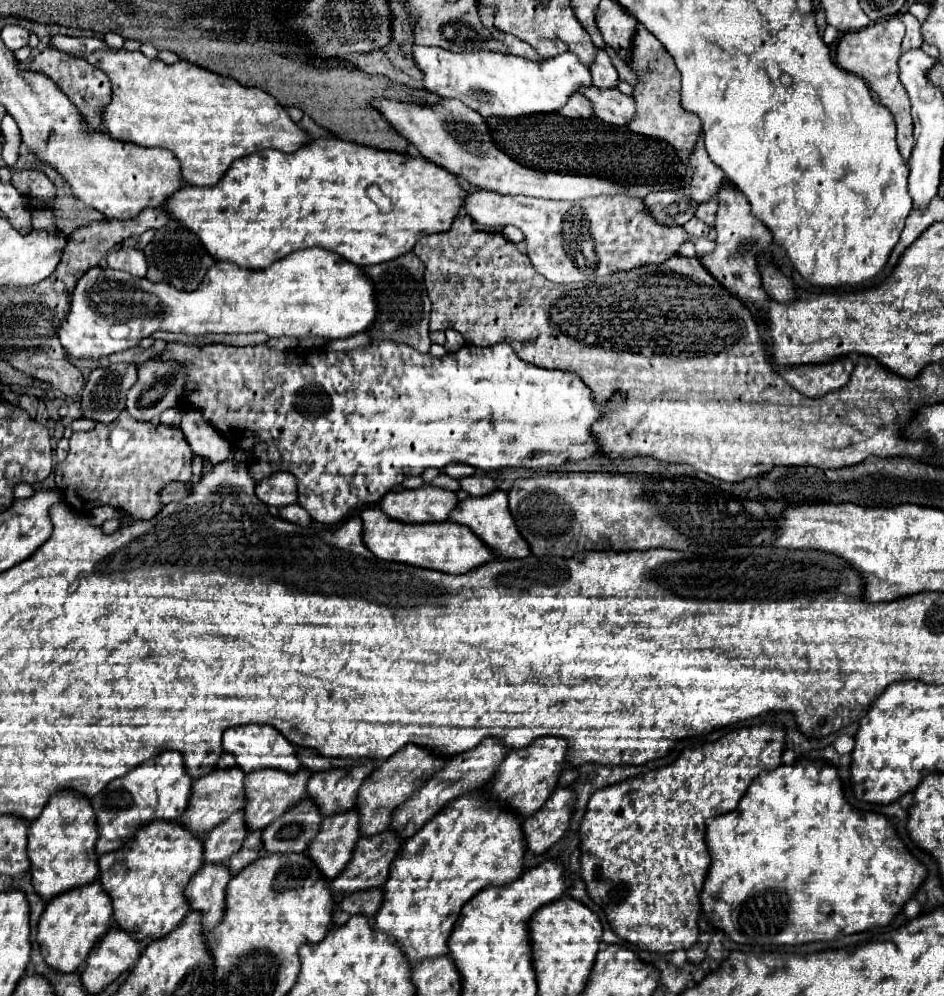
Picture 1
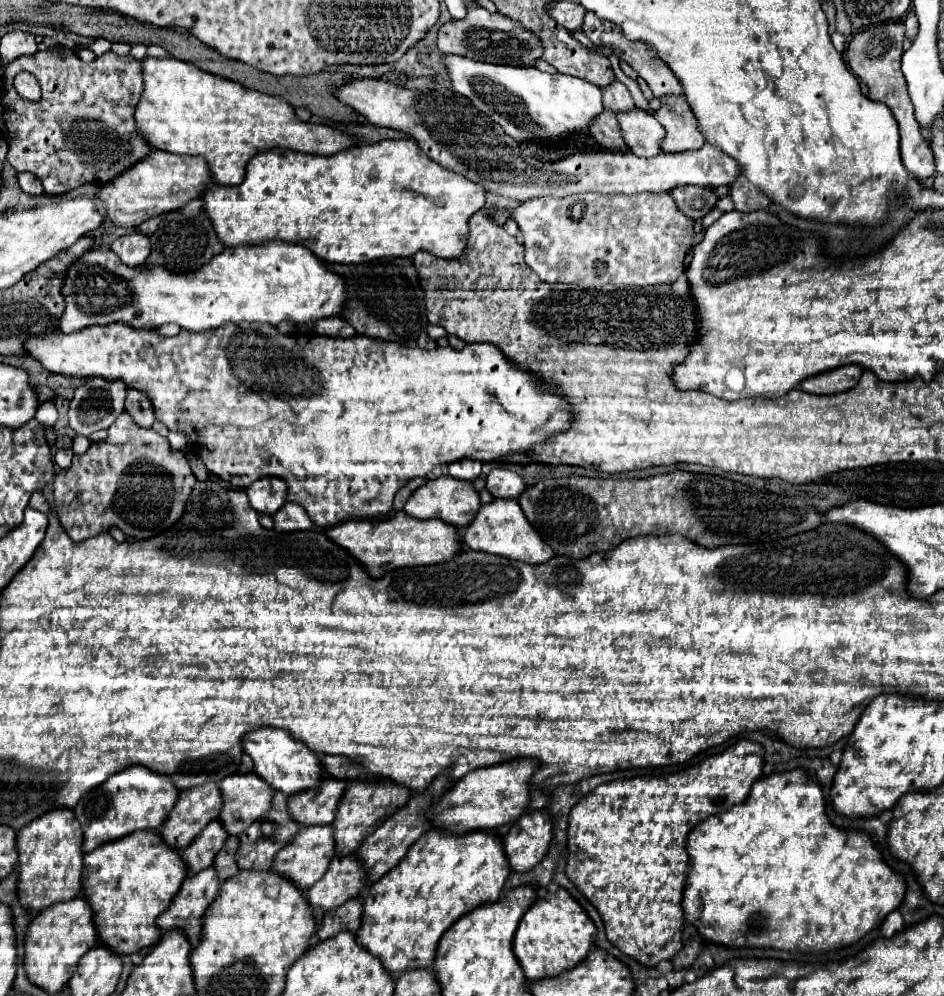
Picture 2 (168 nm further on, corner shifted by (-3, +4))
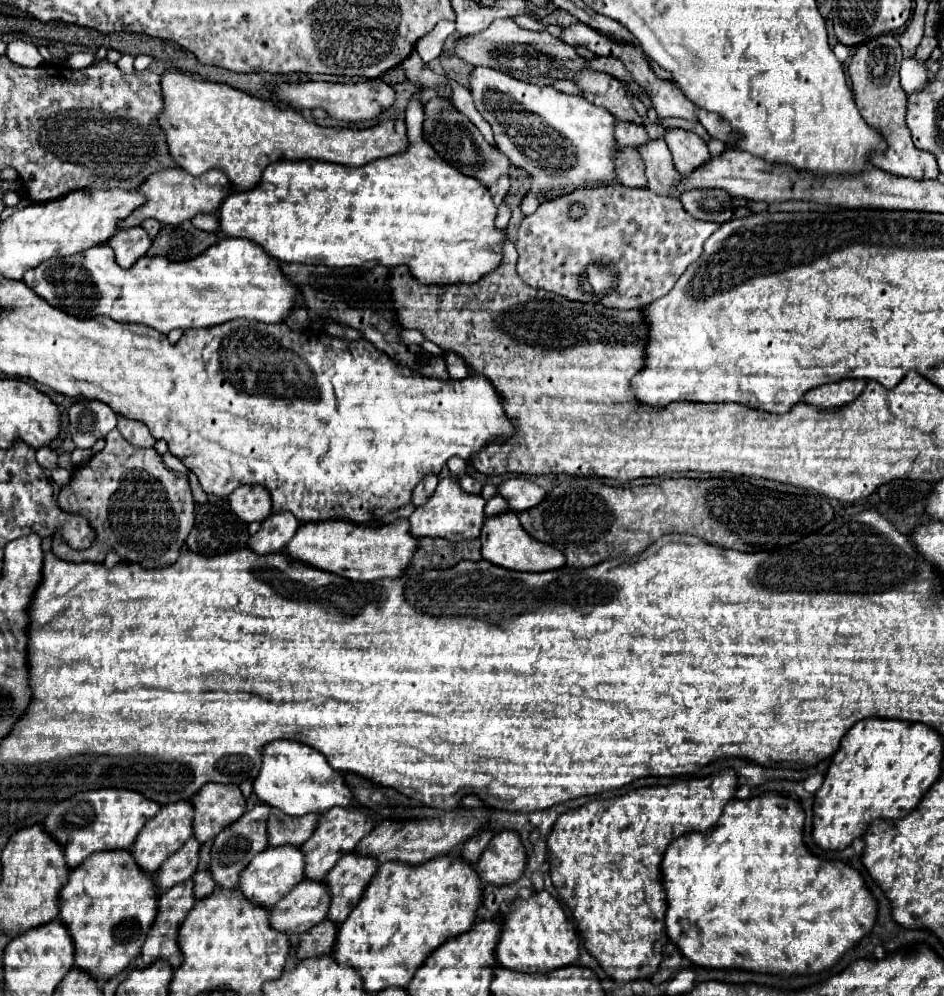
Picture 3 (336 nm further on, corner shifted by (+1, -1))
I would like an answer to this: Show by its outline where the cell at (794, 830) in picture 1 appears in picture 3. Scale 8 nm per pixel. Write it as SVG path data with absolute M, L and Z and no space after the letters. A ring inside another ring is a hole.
M762 793L750 799L732 799L724 815L718 819L716 827L708 831L692 831L688 835L682 835L680 839L672 841L666 855L664 855L664 887L668 887L668 937L672 943L676 943L688 959L692 959L698 967L714 967L714 969L750 969L750 971L762 971L762 973L782 973L782 975L806 975L824 971L832 967L854 943L858 943L864 935L868 935L876 923L878 917L878 901L874 899L872 891L866 887L866 881L858 869L852 865L838 861L838 859L822 859L814 855L806 843L804 843L804 807L798 799L784 797L780 793Z

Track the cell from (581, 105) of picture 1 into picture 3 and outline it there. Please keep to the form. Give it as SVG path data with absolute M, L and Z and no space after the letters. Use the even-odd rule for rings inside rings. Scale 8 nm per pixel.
M618 147L614 155L616 155L614 165L618 181L626 187L644 187L646 185L644 163L640 155L632 147Z

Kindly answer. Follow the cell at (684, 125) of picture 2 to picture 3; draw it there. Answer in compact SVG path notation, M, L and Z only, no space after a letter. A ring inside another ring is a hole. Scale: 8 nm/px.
M672 127L664 133L664 139L668 143L668 149L672 151L674 167L680 173L688 173L694 167L700 167L710 159L704 139L692 131Z

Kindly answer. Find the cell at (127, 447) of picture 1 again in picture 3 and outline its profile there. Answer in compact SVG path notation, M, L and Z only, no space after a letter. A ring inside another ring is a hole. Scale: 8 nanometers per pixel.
M118 429L110 431L106 435L106 447L100 453L96 453L86 465L78 467L72 473L70 483L62 485L60 495L58 495L58 505L60 505L60 509L64 509L64 513L84 515L96 533L96 539L94 539L92 547L88 547L88 549L72 549L62 539L60 539L60 547L52 547L52 551L60 559L68 559L72 563L104 561L106 551L112 547L122 561L140 563L144 567L172 565L178 559L178 551L184 545L184 541L194 525L194 499L190 493L188 477L184 473L176 473L176 471L168 469L162 461L162 455L154 447L150 447L150 449L132 447L120 435Z

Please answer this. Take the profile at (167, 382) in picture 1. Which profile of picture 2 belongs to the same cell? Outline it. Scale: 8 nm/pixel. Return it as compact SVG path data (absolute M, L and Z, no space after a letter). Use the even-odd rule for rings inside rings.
M128 390L128 396L126 396L126 412L134 418L134 422L140 428L152 428L152 424L156 420L150 398L146 394L138 392L138 390Z

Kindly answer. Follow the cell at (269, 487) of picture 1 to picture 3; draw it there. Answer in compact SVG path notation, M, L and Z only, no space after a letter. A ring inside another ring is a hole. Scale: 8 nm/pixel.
M242 485L228 499L232 511L246 523L262 523L272 515L272 499L264 485Z

